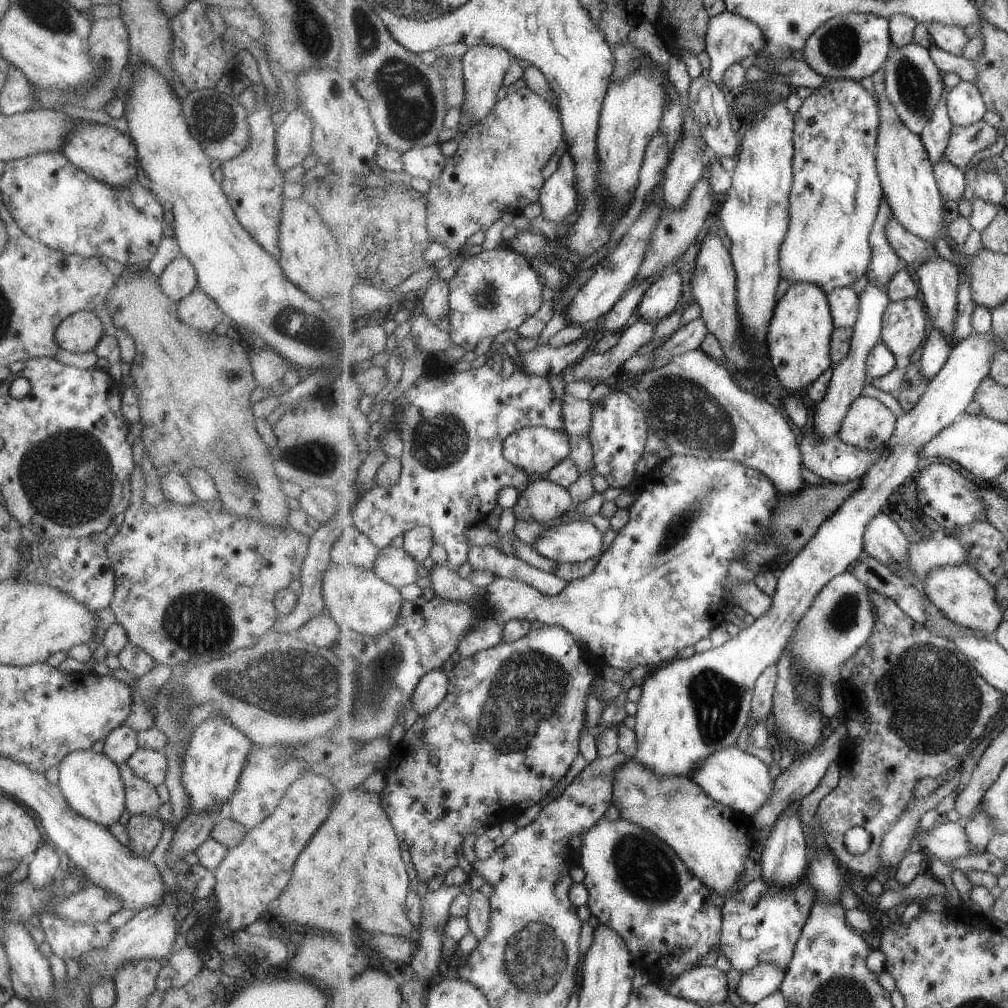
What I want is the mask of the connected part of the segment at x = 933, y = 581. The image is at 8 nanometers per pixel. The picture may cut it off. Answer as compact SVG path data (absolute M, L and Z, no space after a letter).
M971 564L948 565L934 569L926 581L926 596L952 622L981 635L991 635L1004 622L1006 607L998 598L995 584L986 580Z

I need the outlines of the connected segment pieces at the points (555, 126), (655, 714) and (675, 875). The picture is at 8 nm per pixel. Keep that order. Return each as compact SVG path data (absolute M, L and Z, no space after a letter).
M520 79L518 82L511 84L509 88L507 88L507 92L505 98L498 102L493 113L489 114L489 117L477 122L475 126L471 127L469 131L463 134L463 138L460 140L455 154L448 158L446 168L443 170L441 176L435 181L431 181L430 189L426 194L426 198L428 199L428 210L430 211L428 215L428 230L431 234L431 239L451 249L453 255L460 254L465 249L466 242L470 237L473 237L480 231L487 232L489 227L493 226L501 216L505 216L505 214L509 213L514 215L521 214L527 206L539 201L541 190L544 189L546 182L543 170L545 170L547 164L555 155L555 152L560 149L566 140L564 123L562 122L559 110L553 107L547 99L542 98L538 93L533 91L524 79Z
M975 332L972 336L969 336L966 340L963 340L953 348L950 358L947 360L943 369L933 378L930 384L927 386L927 391L925 395L921 398L921 401L911 410L904 412L898 417L898 426L896 429L896 434L889 440L890 448L883 454L883 457L877 462L876 466L873 466L867 475L863 478L864 484L860 490L857 490L845 503L844 506L841 506L841 509L836 513L831 515L820 528L815 537L809 542L808 546L805 546L805 549L789 564L787 564L787 569L782 572L778 580L778 590L776 594L772 597L774 604L772 605L771 610L757 619L751 626L746 627L743 631L731 638L729 641L721 645L719 648L711 648L706 652L701 654L695 654L693 657L688 657L687 659L675 658L667 664L658 666L655 672L647 675L642 681L642 698L637 705L636 709L636 724L634 732L636 733L636 741L638 742L637 752L635 754L636 760L646 769L652 771L653 774L659 775L660 778L664 777L676 777L676 778L687 778L691 779L703 765L703 762L707 758L710 758L713 754L716 754L718 751L726 750L730 747L735 747L737 744L737 738L741 736L743 728L747 727L747 723L750 720L750 713L752 712L752 701L754 698L754 690L756 689L757 680L761 677L761 674L765 673L765 670L771 666L777 665L779 660L784 654L783 651L786 650L789 638L793 635L793 632L797 629L798 623L801 621L801 618L809 611L809 608L812 606L812 603L815 601L817 594L823 590L823 588L830 584L837 576L844 574L848 571L849 566L856 562L863 554L864 551L864 533L866 532L866 527L869 525L869 522L876 516L882 513L883 506L886 504L886 501L898 490L898 486L901 486L913 472L917 470L917 462L919 462L918 453L922 450L925 444L928 444L939 432L942 432L945 428L948 428L951 424L954 424L961 416L969 411L970 408L975 403L974 397L976 391L979 389L981 382L990 375L992 368L992 361L996 355L1006 349L1006 345L997 337L997 334L992 332L982 334Z
M604 816L596 826L583 832L580 838L582 843L576 851L576 864L585 873L583 885L590 895L587 904L601 924L611 927L625 940L637 970L649 972L657 983L661 982L663 976L673 984L684 973L698 967L699 960L711 950L718 948L721 953L724 926L722 908L713 902L709 888L692 874L667 842L635 822L621 817L611 822Z

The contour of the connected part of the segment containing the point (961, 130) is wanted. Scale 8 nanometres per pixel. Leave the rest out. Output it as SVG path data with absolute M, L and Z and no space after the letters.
M982 120L969 127L954 125L944 159L964 170L973 156L993 146L999 135L997 128Z

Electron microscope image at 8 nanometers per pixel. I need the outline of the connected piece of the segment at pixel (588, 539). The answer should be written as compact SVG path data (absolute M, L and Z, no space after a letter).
M575 520L541 533L533 548L561 565L589 561L603 554L603 532L584 520Z

